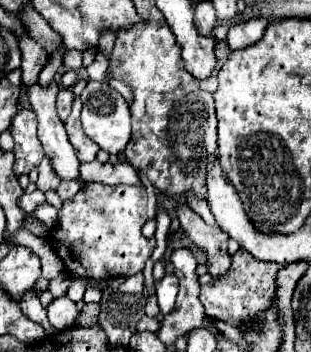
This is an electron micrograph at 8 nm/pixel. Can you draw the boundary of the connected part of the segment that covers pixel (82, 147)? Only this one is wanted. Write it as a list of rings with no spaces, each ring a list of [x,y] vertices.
[[[76,96],[74,104],[72,104],[72,112],[70,112],[70,116],[64,124],[66,124],[68,138],[74,146],[80,162],[92,162],[100,148],[94,142],[90,142],[90,138],[86,138],[86,134],[82,130],[82,124],[80,124],[80,108],[82,108],[82,102],[80,102],[80,96]]]

